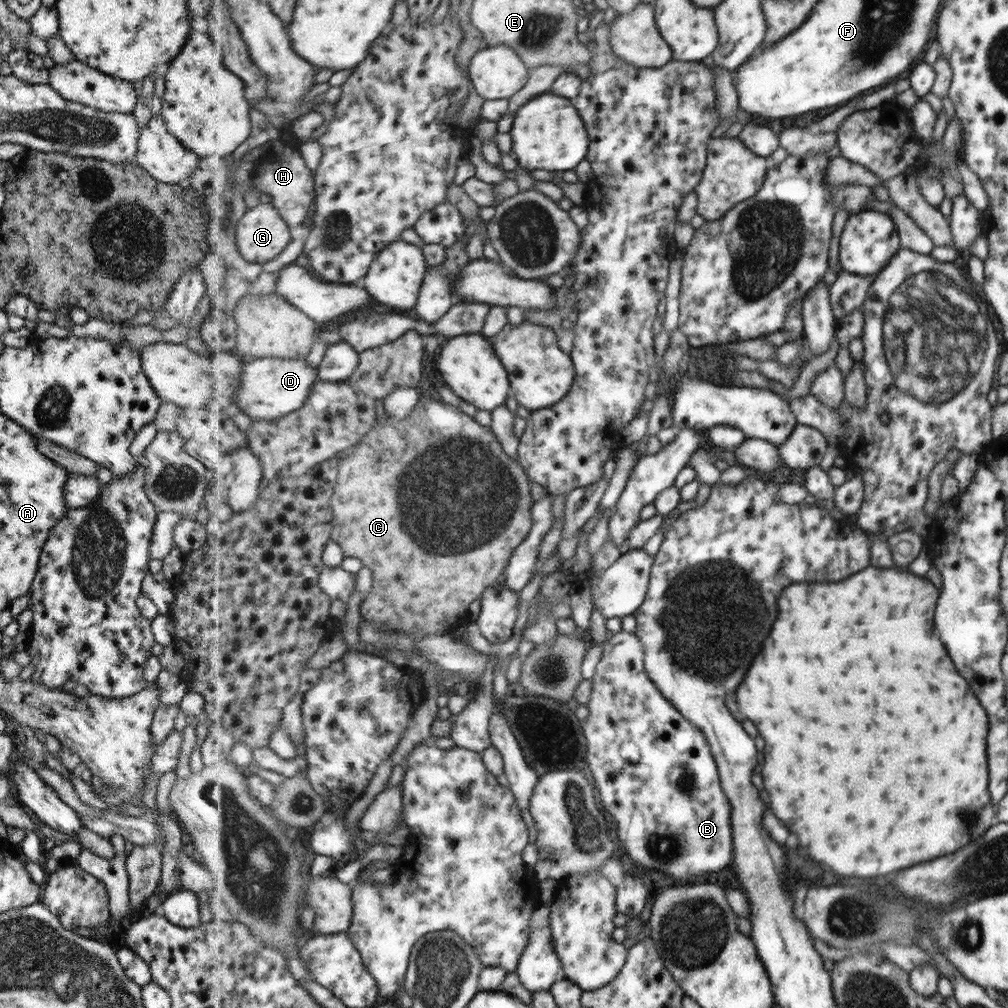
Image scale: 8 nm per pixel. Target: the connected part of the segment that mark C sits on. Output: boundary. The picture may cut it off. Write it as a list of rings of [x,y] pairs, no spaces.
[[[422,397],[421,402],[417,408],[413,409],[413,412],[408,417],[405,417],[401,420],[395,420],[393,415],[390,415],[385,410],[386,417],[382,424],[376,424],[361,440],[357,443],[352,449],[354,450],[350,455],[347,455],[347,458],[341,456],[340,460],[340,473],[338,476],[338,481],[336,482],[335,492],[332,496],[332,511],[334,514],[334,529],[332,530],[332,539],[341,546],[344,550],[345,556],[351,556],[353,558],[358,558],[361,560],[364,566],[369,567],[373,572],[373,585],[372,589],[369,592],[368,596],[364,599],[360,606],[360,616],[361,621],[375,621],[382,626],[382,629],[389,629],[394,631],[401,631],[402,633],[411,635],[412,637],[424,637],[430,634],[437,635],[437,632],[447,632],[447,630],[455,630],[459,625],[462,625],[463,620],[469,616],[469,606],[477,600],[477,598],[482,598],[485,592],[485,589],[489,588],[491,585],[495,585],[499,576],[505,572],[507,564],[509,564],[509,558],[513,556],[515,549],[527,538],[527,534],[531,532],[531,526],[533,526],[533,520],[531,520],[532,506],[534,505],[534,498],[531,496],[531,479],[525,473],[524,468],[521,464],[518,463],[517,459],[510,458],[510,455],[505,451],[505,446],[502,445],[502,442],[498,439],[498,436],[492,431],[490,427],[481,426],[475,418],[469,416],[465,411],[447,404],[442,400],[433,400],[430,397]]]

